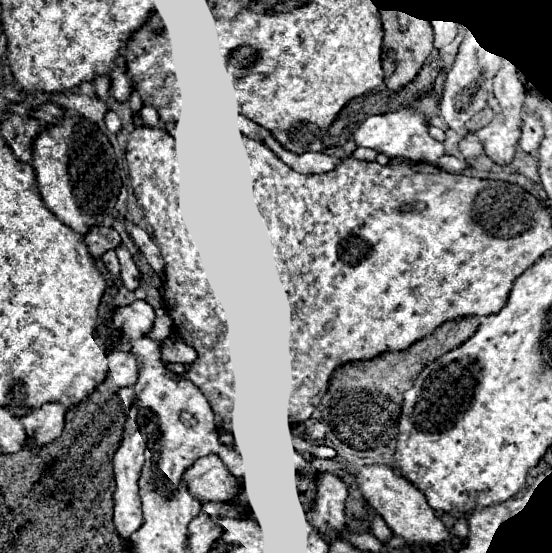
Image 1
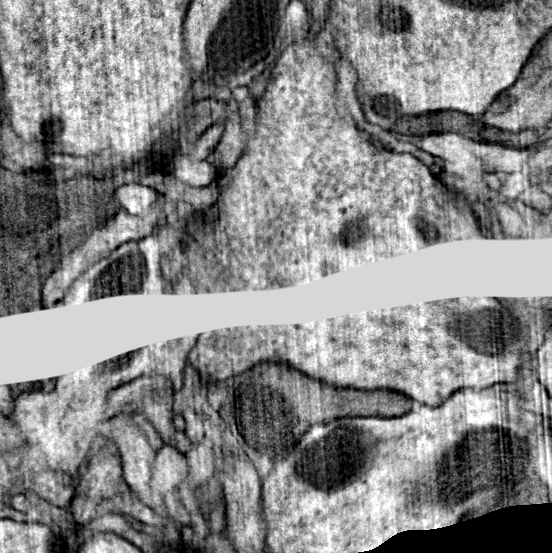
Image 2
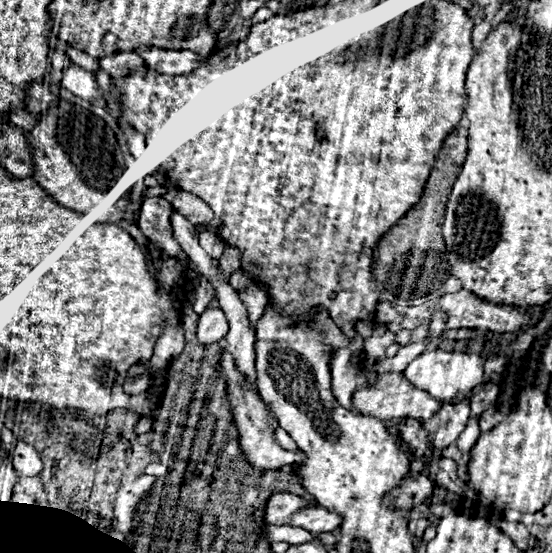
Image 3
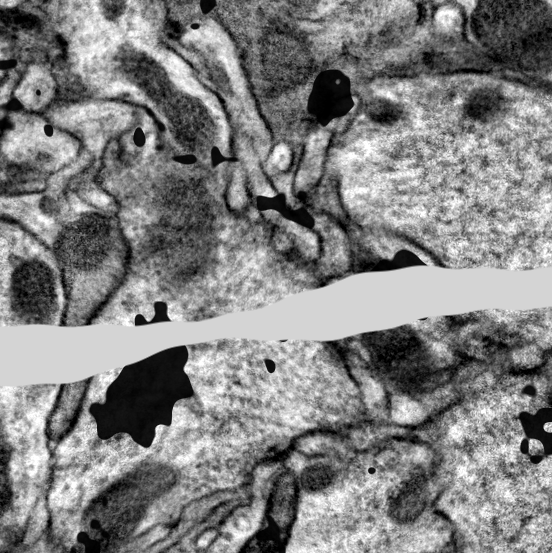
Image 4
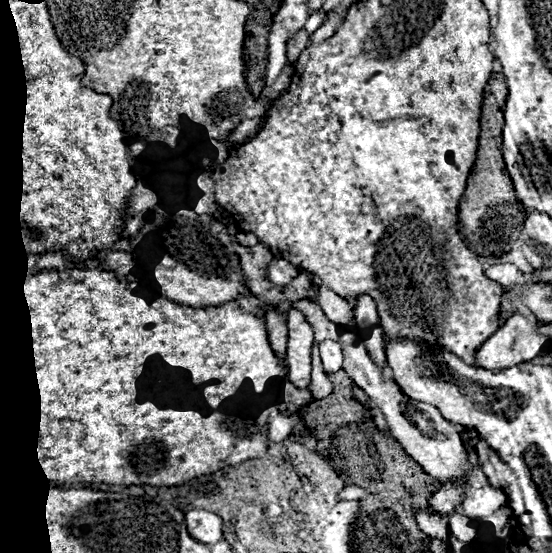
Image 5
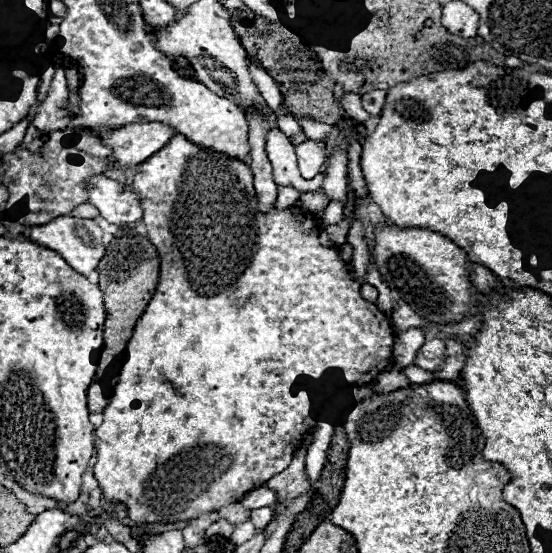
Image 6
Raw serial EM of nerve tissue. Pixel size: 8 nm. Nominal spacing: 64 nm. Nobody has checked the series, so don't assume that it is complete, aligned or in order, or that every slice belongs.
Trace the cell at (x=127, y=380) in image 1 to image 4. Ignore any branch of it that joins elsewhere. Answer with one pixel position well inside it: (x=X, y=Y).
(x=279, y=160)

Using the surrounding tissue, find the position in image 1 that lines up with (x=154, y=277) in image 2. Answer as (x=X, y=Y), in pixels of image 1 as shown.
(x=167, y=417)

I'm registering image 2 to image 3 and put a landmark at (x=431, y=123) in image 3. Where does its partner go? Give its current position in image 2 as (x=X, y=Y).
(x=403, y=376)

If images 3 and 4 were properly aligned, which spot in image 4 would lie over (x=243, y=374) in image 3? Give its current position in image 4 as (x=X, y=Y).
(x=242, y=123)

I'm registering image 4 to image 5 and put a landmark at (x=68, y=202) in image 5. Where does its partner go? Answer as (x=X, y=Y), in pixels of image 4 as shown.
(x=500, y=413)

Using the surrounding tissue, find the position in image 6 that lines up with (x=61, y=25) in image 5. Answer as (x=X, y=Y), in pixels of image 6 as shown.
(x=519, y=533)

